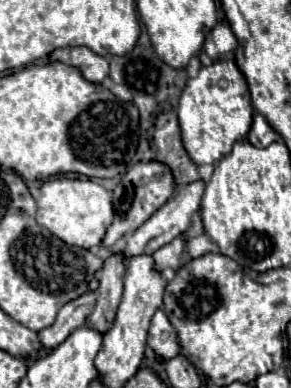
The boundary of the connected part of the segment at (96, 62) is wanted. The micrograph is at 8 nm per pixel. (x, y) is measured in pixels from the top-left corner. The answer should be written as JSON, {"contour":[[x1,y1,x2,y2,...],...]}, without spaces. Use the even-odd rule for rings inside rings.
{"contour":[[80,46,80,48,58,48,48,56,50,62,66,62,68,66,78,66,82,70,82,76,88,82,100,84,108,76,108,62,94,54,90,48]]}

